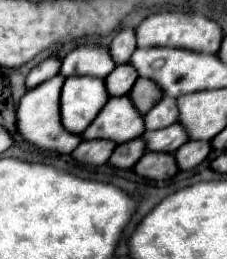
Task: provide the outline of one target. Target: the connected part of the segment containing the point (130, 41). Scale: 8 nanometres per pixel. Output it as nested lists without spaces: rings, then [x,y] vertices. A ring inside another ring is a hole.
[[[130,28],[120,30],[120,32],[114,36],[112,44],[110,44],[110,56],[112,56],[112,60],[114,60],[116,66],[128,64],[134,50],[136,50],[136,34],[134,34],[134,30],[130,30]]]

